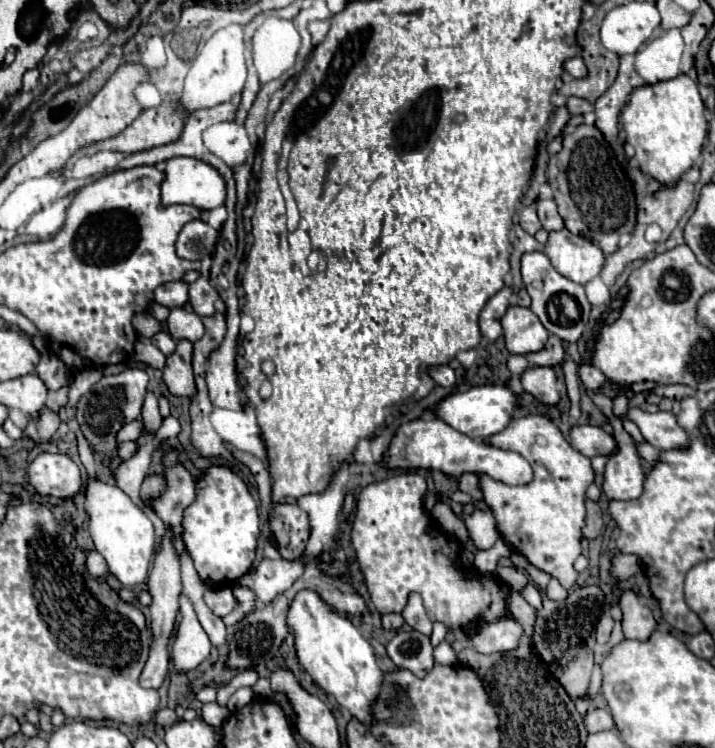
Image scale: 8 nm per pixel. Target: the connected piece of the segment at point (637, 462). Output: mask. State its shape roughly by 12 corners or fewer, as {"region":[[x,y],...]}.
{"region":[[608,414],[620,450],[606,462],[610,500],[640,498],[642,458],[620,420]]}

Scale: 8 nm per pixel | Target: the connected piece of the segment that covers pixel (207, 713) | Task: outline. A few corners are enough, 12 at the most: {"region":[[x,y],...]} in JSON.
{"region":[[216,702],[204,704],[202,716],[210,726],[222,726],[230,710]]}

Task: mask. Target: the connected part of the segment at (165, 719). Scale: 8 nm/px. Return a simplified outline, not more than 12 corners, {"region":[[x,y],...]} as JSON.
{"region":[[170,708],[158,710],[154,722],[172,726],[178,716]]}

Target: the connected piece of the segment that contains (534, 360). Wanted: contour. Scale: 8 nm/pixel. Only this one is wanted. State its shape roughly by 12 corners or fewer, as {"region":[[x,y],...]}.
{"region":[[550,336],[544,350],[526,356],[534,366],[560,366],[562,340]]}

